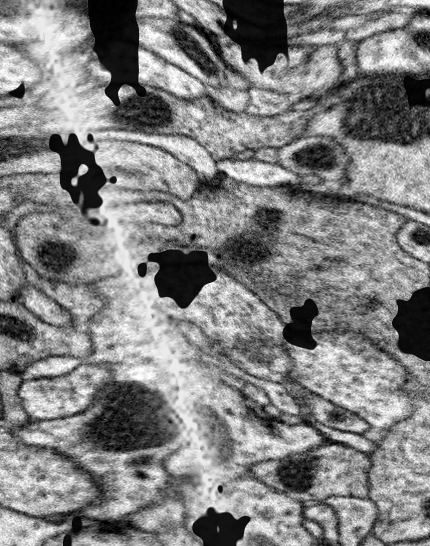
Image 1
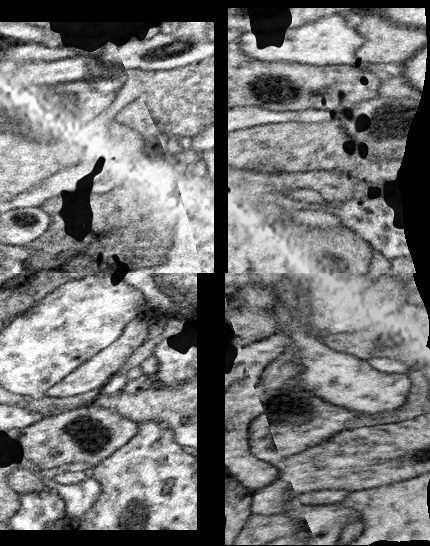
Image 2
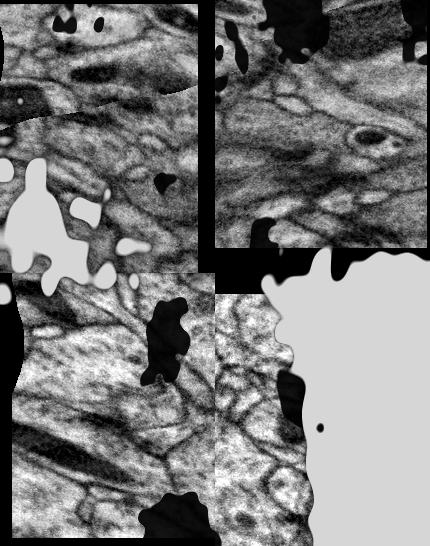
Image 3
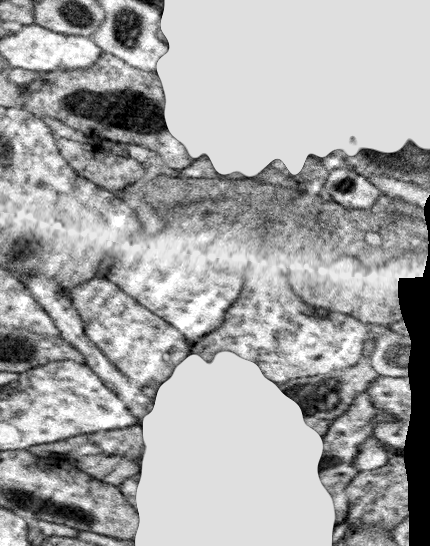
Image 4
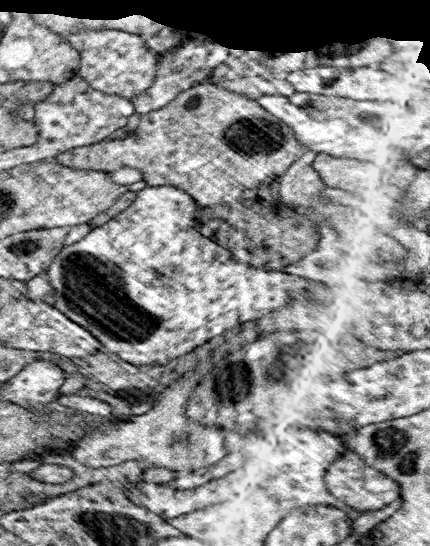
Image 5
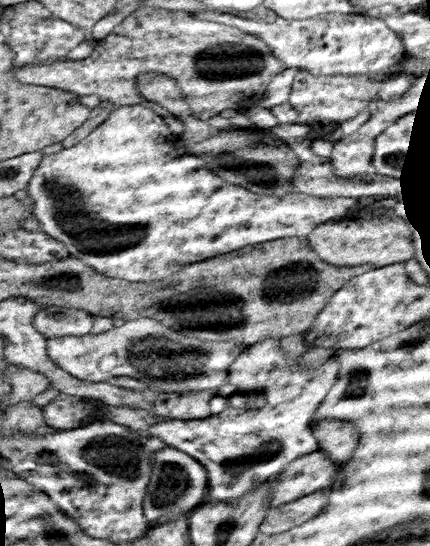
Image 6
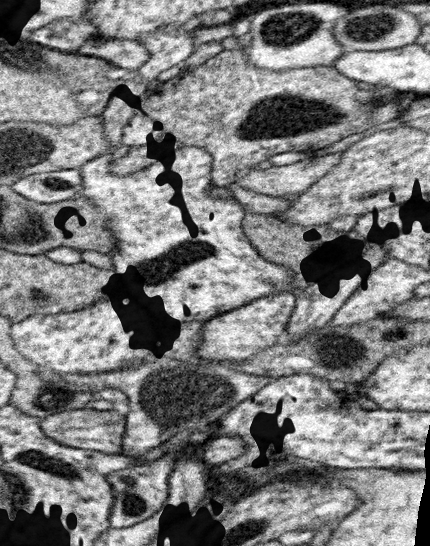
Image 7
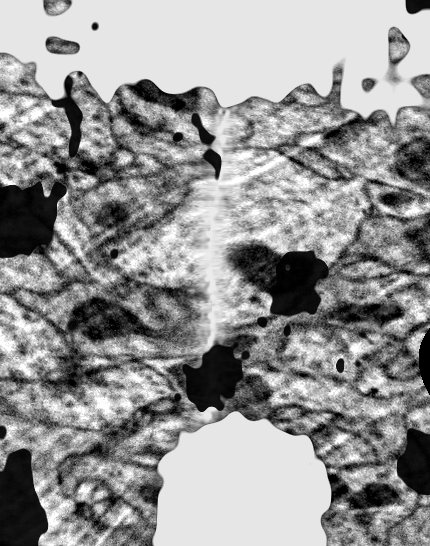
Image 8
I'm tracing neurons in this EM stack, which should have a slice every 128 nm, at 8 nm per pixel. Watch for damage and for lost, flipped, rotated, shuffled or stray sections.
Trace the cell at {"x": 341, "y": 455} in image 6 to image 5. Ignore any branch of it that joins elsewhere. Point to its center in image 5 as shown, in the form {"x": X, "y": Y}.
{"x": 363, "y": 488}

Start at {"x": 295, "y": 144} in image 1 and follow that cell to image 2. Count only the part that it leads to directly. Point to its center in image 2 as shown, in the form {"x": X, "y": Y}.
{"x": 188, "y": 46}

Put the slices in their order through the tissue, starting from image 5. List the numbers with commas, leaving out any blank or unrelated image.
5, 6, 8, 7, 4, 3, 2, 1

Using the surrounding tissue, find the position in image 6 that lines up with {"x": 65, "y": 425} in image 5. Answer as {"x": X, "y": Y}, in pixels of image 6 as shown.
{"x": 50, "y": 350}

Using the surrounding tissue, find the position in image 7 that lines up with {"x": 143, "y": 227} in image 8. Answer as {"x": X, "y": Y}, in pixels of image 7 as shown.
{"x": 277, "y": 256}

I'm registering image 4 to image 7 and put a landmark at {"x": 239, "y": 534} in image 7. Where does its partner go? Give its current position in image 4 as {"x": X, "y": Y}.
{"x": 123, "y": 525}

